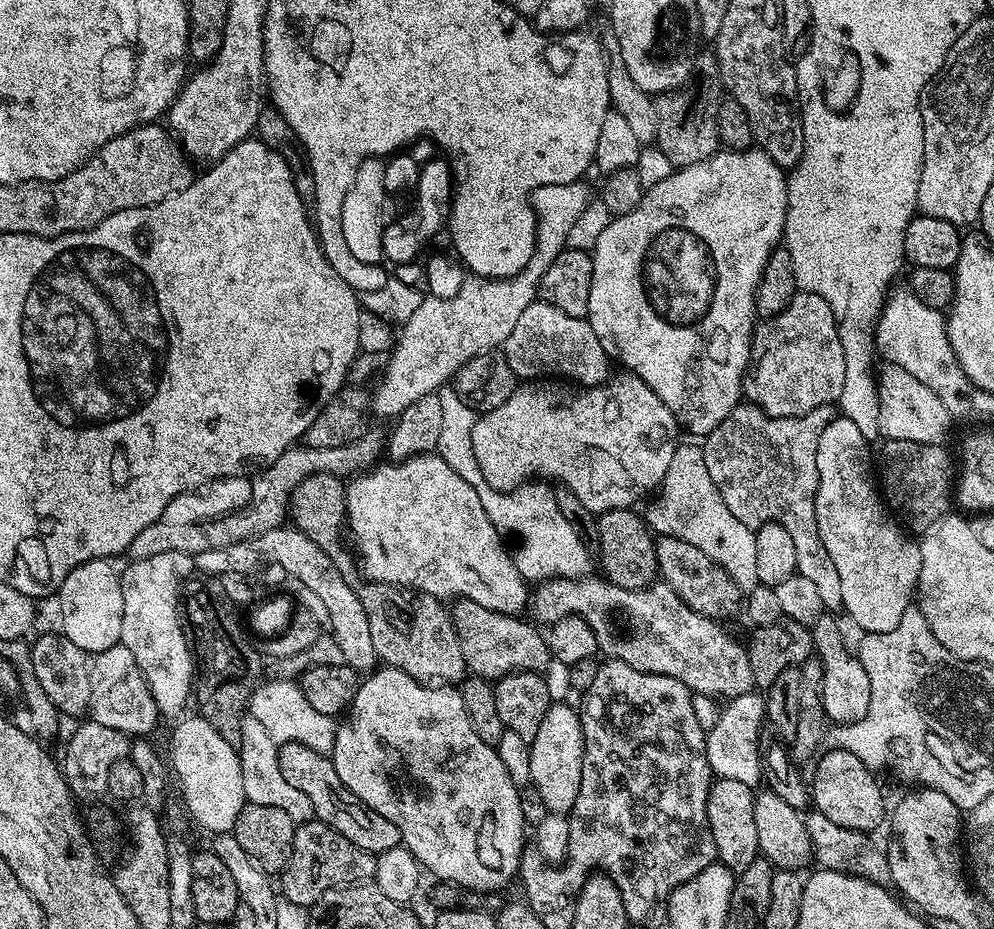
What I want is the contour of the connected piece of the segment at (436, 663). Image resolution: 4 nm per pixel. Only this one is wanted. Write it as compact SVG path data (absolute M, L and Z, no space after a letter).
M364 582L364 585L356 588L356 593L368 615L370 639L374 642L376 655L387 667L402 670L421 682L433 680L456 686L465 679L466 669L462 658L462 646L456 637L456 627L452 624L449 609L435 596L425 596L423 592L375 582Z

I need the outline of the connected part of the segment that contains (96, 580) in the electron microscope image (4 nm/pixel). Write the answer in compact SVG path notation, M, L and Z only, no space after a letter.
M91 560L75 567L63 580L56 595L61 633L84 652L101 652L120 643L122 632L122 588L120 575L108 560Z

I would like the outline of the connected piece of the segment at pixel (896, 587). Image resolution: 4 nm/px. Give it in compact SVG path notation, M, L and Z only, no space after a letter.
M840 414L828 423L826 430L822 430L822 438L818 438L816 451L818 534L822 538L822 546L826 546L834 567L838 569L838 579L842 585L843 611L848 612L849 618L864 634L889 632L894 630L894 626L898 626L898 622L902 622L902 614L906 614L906 610L913 607L918 574L922 570L919 543L893 519L878 491L877 481L876 484L872 481L872 452L868 448L871 448L870 441L862 438L858 426L854 426L850 418Z

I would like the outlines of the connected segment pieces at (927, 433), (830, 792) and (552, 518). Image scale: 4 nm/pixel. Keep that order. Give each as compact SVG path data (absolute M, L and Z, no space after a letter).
M887 362L879 365L876 374L878 390L878 426L884 440L901 440L902 442L922 442L923 444L944 444L948 431L954 424L954 417L942 406L942 398L913 378L902 366Z
M835 746L829 748L828 753L825 751L815 761L817 764L812 776L810 772L811 807L815 811L826 814L826 818L830 818L830 822L834 822L838 826L846 826L850 830L869 834L875 833L875 828L883 820L885 823L886 820L884 792L880 789L879 782L876 781L877 773L864 765L862 758L850 754L850 750Z
M547 483L523 484L515 492L501 495L500 504L492 504L491 498L493 499L491 495L482 495L482 506L486 514L490 514L490 522L494 522L501 536L510 541L512 561L516 563L525 580L578 580L581 576L589 575L589 545L583 544L578 534L574 534L574 526L570 526L562 510L558 510L556 493Z

